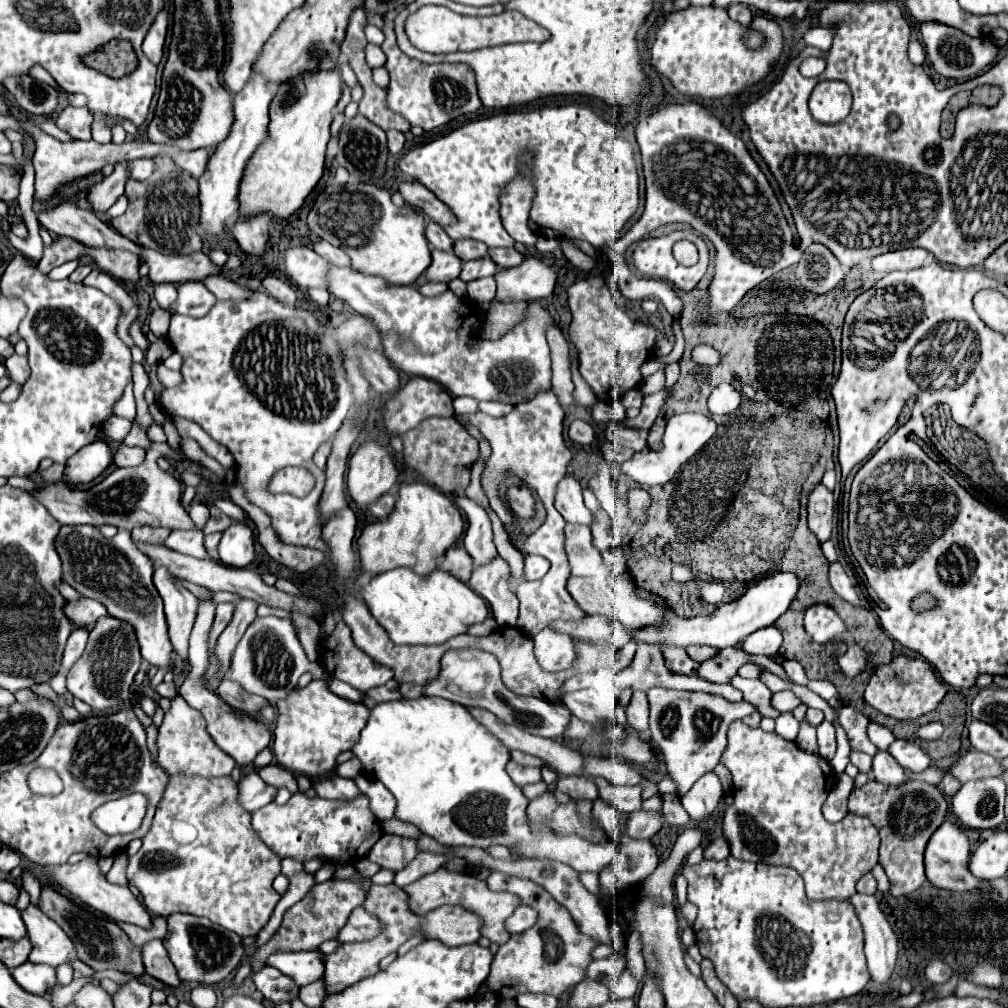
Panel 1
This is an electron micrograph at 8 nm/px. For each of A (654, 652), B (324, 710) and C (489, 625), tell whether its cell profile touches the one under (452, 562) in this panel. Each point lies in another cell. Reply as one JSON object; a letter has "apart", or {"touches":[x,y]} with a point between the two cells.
{"A":"apart","B":"apart","C":"apart"}

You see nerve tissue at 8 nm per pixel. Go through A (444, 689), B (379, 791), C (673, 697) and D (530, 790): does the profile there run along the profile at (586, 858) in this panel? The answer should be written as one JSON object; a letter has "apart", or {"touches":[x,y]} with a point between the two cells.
{"A":{"touches":[444,698]},"B":{"touches":[385,788]},"C":"apart","D":{"touches":[524,795]}}

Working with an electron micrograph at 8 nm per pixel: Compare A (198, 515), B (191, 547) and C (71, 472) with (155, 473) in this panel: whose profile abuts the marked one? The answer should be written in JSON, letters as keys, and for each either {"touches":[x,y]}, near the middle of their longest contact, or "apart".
{"A":{"touches":[190,518]},"B":{"touches":[182,529]},"C":{"touches":[66,484]}}

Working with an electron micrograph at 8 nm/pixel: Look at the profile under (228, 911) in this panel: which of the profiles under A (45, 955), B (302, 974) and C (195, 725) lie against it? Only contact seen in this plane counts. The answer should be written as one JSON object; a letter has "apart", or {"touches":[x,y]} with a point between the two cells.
{"A":"apart","B":"apart","C":{"touches":[198,775]}}

